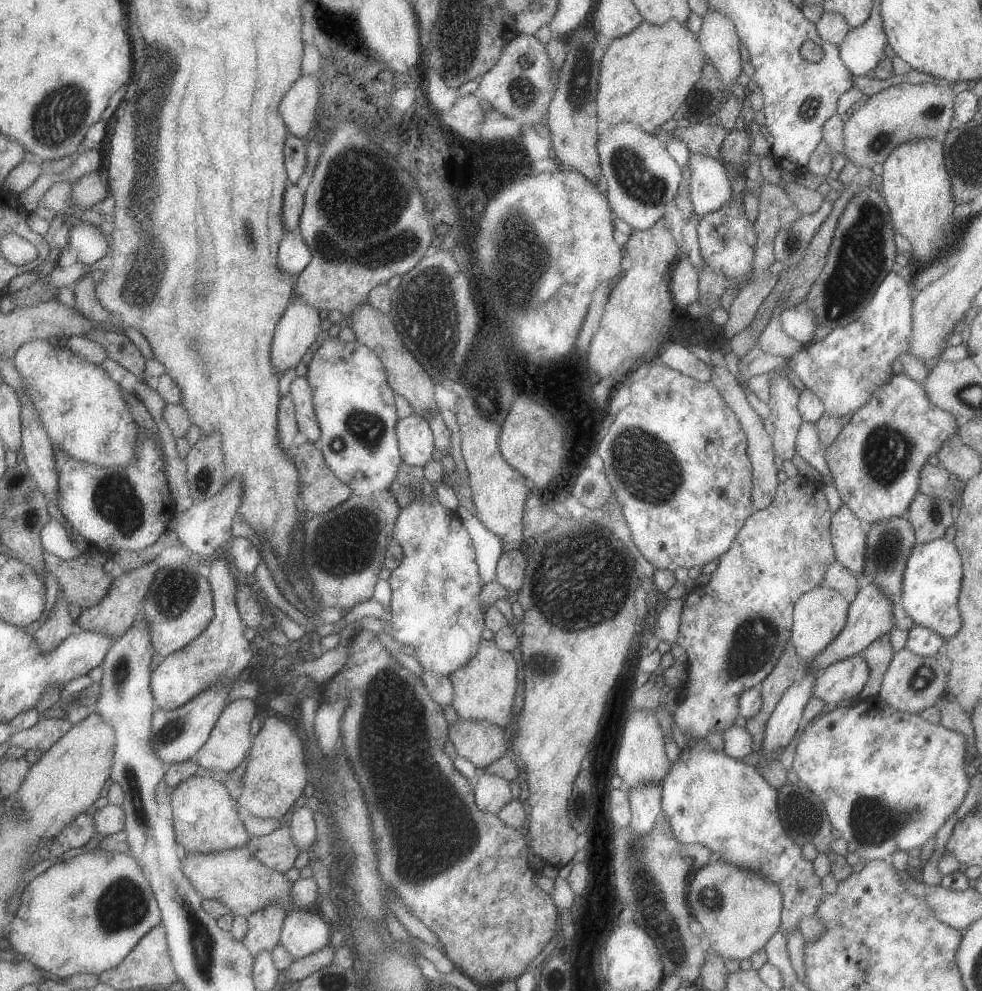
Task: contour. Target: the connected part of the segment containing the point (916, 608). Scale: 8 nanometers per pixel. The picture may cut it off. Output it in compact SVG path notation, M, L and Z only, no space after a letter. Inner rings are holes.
M942 537L927 543L916 543L906 561L903 578L903 593L899 599L903 608L914 622L909 630L905 647L921 657L934 657L940 650L946 650L947 642L962 628L962 618L958 610L958 598L962 588L962 560L954 541Z

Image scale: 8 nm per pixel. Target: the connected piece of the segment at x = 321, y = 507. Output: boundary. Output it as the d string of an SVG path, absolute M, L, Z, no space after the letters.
M308 440L300 445L292 461L302 484L300 498L314 514L324 514L353 495L352 489L336 478L317 443Z

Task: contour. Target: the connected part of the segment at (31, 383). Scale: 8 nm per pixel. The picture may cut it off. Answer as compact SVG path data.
M35 340L24 343L12 358L15 369L23 378L27 395L34 401L39 419L46 427L55 450L62 449L72 458L89 462L99 467L113 467L128 464L137 457L135 440L137 424L122 399L123 388L99 365L80 360L69 348L52 345L49 341Z

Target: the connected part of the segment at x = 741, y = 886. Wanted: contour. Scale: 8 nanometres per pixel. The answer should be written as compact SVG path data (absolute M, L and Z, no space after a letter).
M714 857L711 862L696 872L690 884L687 900L692 915L700 920L704 930L702 938L707 949L718 953L724 960L732 958L742 962L750 959L757 950L763 949L766 942L778 930L782 930L782 912L784 910L781 888L762 873L745 869Z

